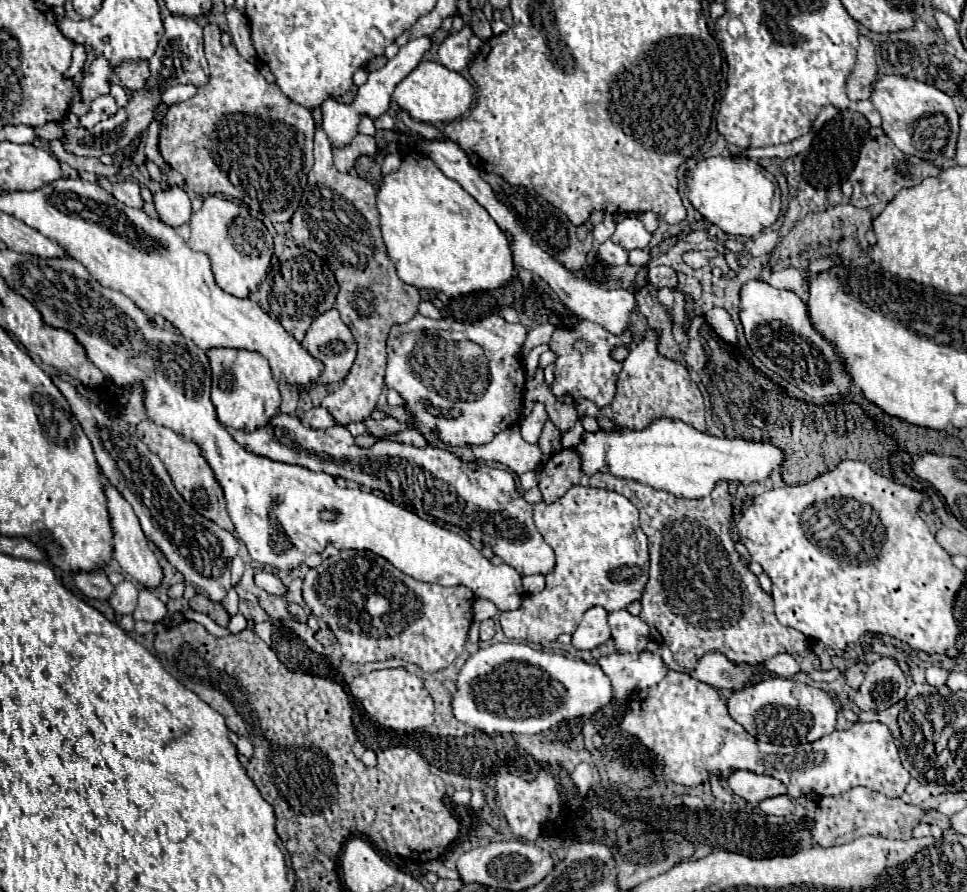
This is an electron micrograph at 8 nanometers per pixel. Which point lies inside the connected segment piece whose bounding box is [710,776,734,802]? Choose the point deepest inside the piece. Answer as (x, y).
(721, 793)

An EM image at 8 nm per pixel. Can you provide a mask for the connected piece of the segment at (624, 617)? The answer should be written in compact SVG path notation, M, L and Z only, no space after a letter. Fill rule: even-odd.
M628 610L612 612L608 616L608 624L612 628L612 638L618 652L630 652L638 648L646 648L648 644L648 626L638 618L632 616Z

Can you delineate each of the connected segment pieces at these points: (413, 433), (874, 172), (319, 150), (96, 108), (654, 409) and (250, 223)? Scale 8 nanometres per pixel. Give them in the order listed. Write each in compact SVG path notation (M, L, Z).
M406 428L406 430L402 430L402 432L396 436L396 440L404 440L404 442L416 444L416 446L420 448L427 445L422 434L420 434L418 430L414 430L414 428Z
M888 136L868 138L864 142L858 162L850 174L850 184L854 188L850 204L856 208L870 208L876 204L886 204L888 200L892 200L892 196L896 196L896 192L900 192L900 188L912 188L912 186L920 184L924 178L936 176L938 172L940 170L934 164L900 152Z
M322 128L314 134L314 168L304 188L304 204L292 216L292 236L300 246L316 252L340 280L336 310L358 342L358 356L342 386L322 400L334 420L342 426L364 420L378 402L386 370L386 338L392 324L404 324L418 314L418 288L396 276L394 262L386 254L380 234L376 190L358 176L342 174L332 164L332 148Z
M108 94L108 96L102 96L102 98L98 98L98 100L92 102L92 110L78 120L78 126L90 130L90 128L96 126L100 120L106 120L106 118L114 116L116 110L118 110L118 106L114 104L114 98L110 98L110 94Z
M648 330L644 340L630 352L630 356L622 364L622 372L616 382L616 396L610 402L614 422L624 424L624 428L644 428L648 420L656 416L668 416L684 420L694 428L706 432L704 424L704 400L696 382L690 378L684 366L676 366L674 360L662 358L656 350L658 332Z
M208 196L202 204L202 210L192 214L190 228L190 248L208 254L216 284L224 292L238 298L248 298L252 292L258 290L270 266L272 236L258 218L250 216L246 206L238 206L226 198Z

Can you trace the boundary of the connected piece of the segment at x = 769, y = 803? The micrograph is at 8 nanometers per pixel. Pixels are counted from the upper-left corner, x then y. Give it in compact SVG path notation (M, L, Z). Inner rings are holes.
M774 796L774 798L766 798L758 804L758 808L766 814L774 814L774 816L790 816L794 812L794 804L788 796Z

